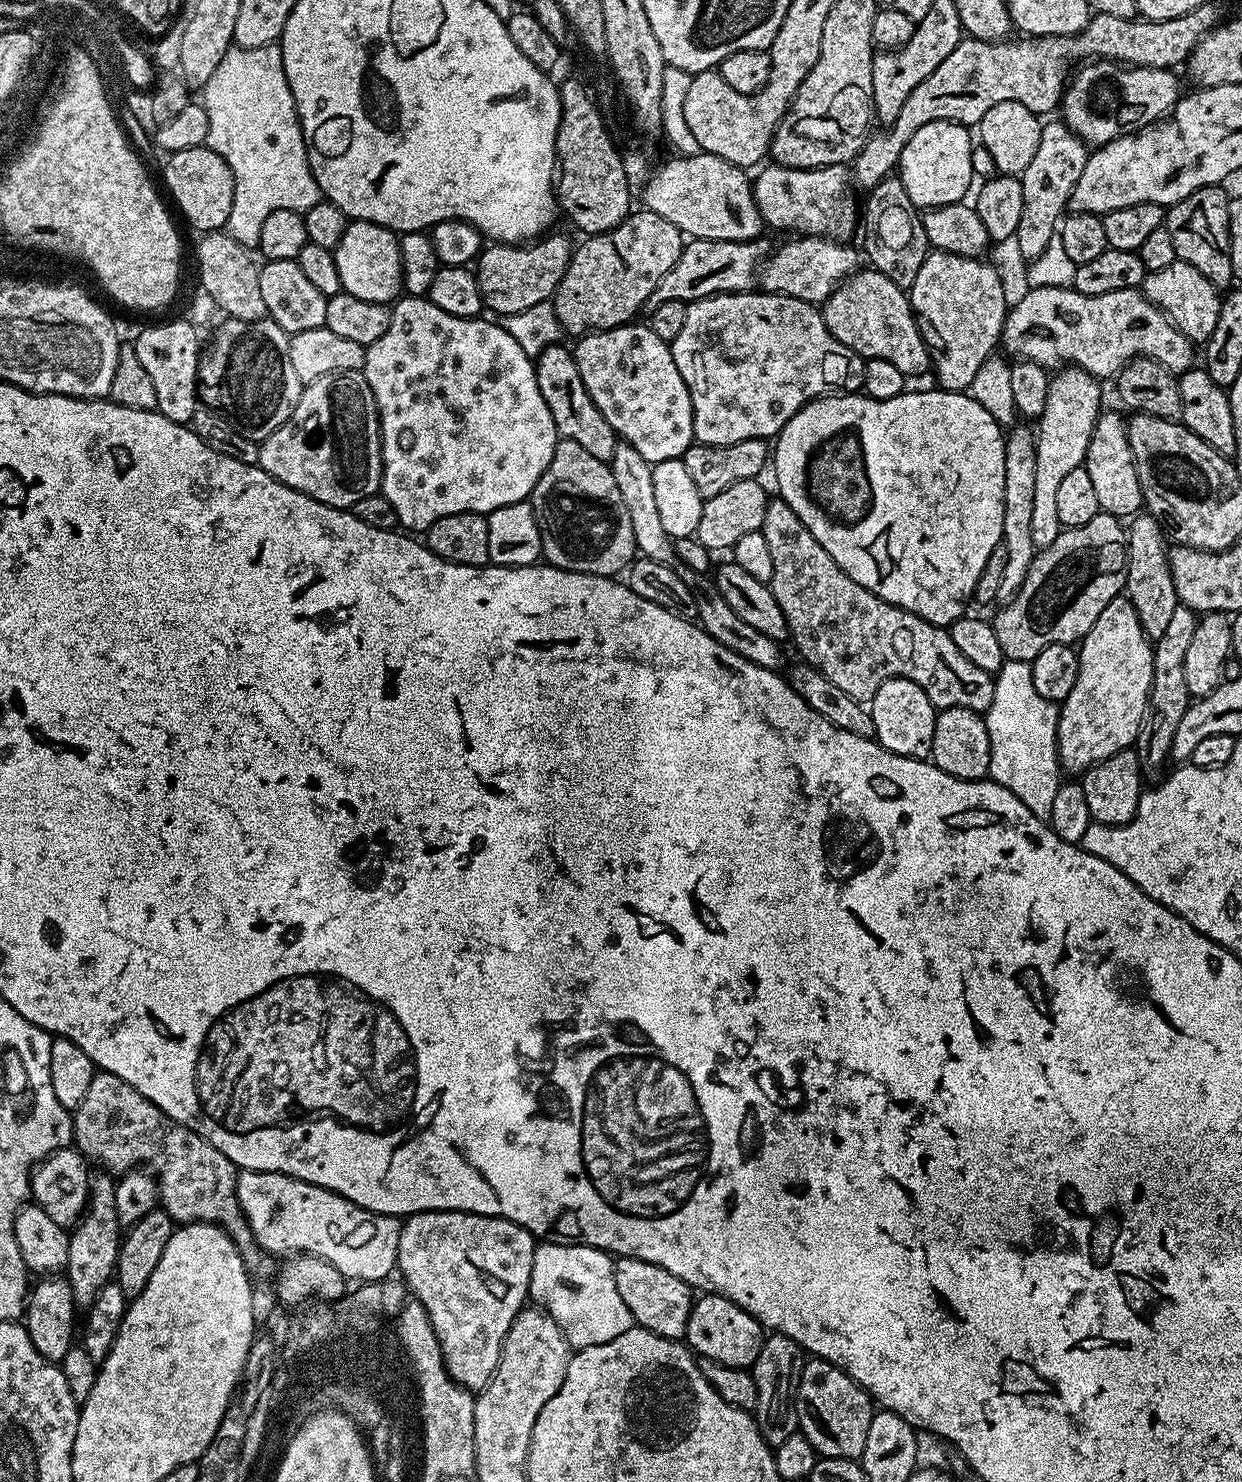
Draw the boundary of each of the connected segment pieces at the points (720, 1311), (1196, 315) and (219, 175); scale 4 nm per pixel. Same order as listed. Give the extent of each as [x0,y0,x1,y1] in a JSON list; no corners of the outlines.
[[686,1294,766,1369],[1142,260,1222,342],[164,146,235,234]]

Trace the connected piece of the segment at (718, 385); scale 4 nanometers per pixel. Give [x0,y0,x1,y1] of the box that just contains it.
[670,292,864,446]

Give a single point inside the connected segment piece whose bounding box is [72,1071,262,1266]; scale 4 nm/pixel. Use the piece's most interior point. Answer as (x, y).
(114, 1126)

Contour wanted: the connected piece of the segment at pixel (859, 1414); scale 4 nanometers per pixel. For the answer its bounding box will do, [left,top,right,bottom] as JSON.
[796,1358,874,1461]

